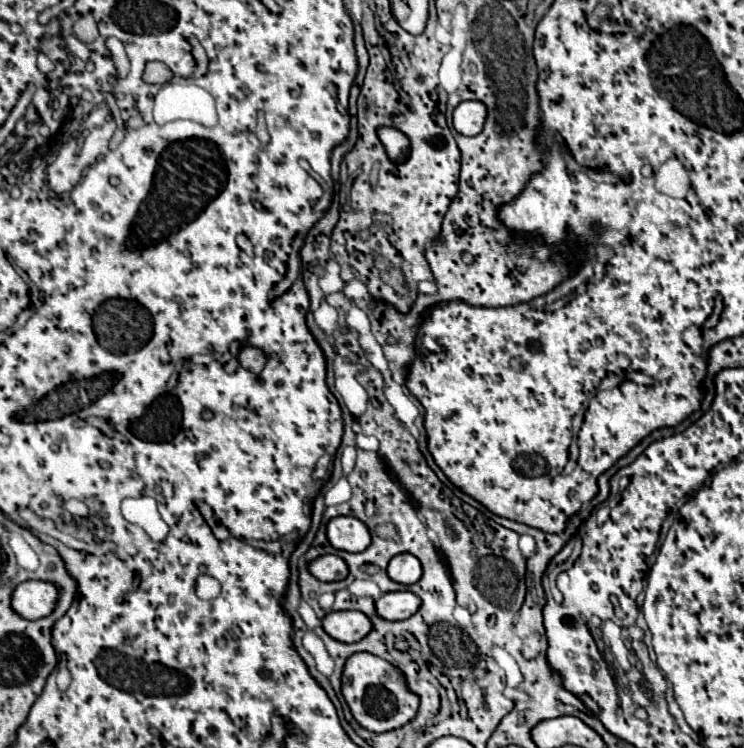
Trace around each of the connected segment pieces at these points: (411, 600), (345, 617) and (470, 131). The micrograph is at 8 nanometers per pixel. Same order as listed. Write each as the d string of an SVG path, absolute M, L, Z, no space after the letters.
M406 590L406 592L388 592L382 594L376 602L376 612L386 620L406 620L420 610L422 600Z
M346 610L346 612L330 612L322 620L322 628L340 642L358 642L364 636L370 634L372 622L366 614L356 612L356 610Z
M478 100L460 102L454 110L454 128L462 136L476 136L486 120L486 106Z

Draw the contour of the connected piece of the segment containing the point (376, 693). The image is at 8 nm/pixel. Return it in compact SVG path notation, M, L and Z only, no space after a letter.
M356 652L346 660L342 674L342 694L354 718L362 728L370 732L388 732L402 728L418 714L420 706L420 696L408 688L404 674L384 658L370 652Z

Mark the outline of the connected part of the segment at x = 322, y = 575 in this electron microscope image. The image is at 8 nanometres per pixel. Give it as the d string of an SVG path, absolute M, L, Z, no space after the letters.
M322 556L316 558L310 564L310 572L312 576L316 576L322 582L336 582L336 580L344 580L348 576L348 566L340 556Z

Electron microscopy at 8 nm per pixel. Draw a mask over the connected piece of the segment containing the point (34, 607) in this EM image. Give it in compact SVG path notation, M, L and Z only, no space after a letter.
M26 580L14 590L14 610L24 618L38 620L48 616L60 598L60 588L44 580Z

